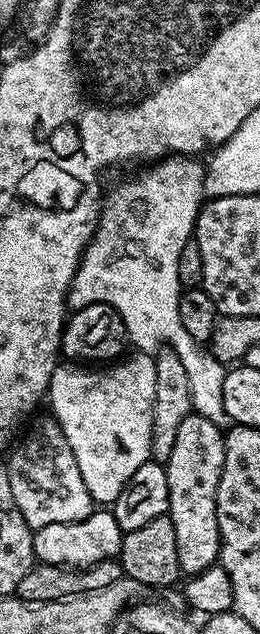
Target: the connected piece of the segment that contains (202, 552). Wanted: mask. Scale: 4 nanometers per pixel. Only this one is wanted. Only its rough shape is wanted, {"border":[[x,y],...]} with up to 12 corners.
{"border":[[221,427],[178,428],[167,517],[184,576],[217,565]]}

